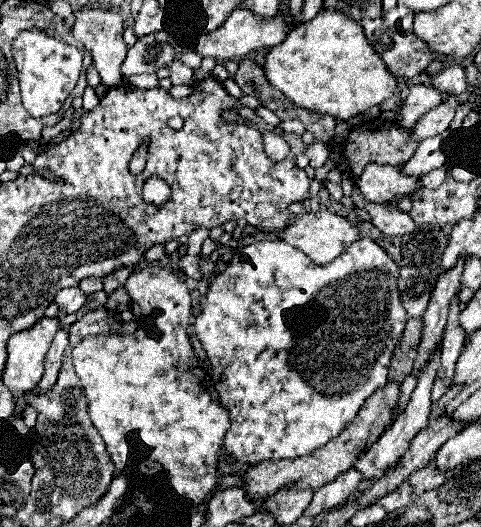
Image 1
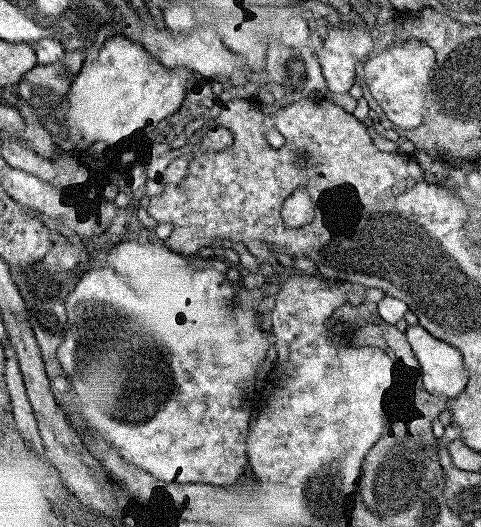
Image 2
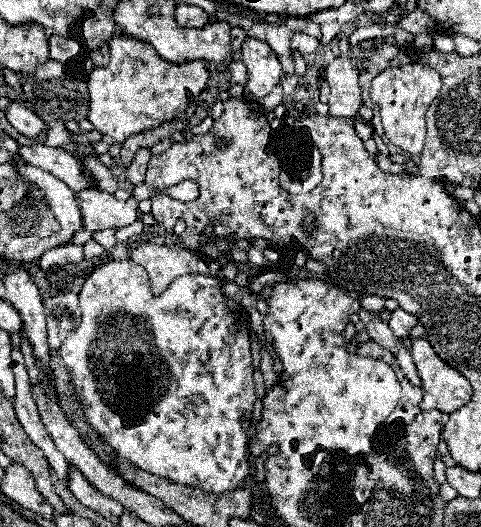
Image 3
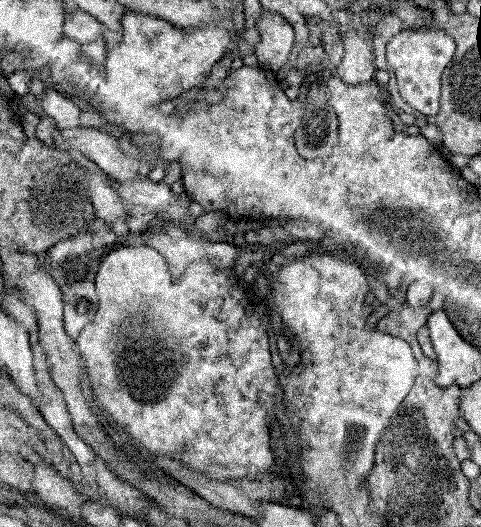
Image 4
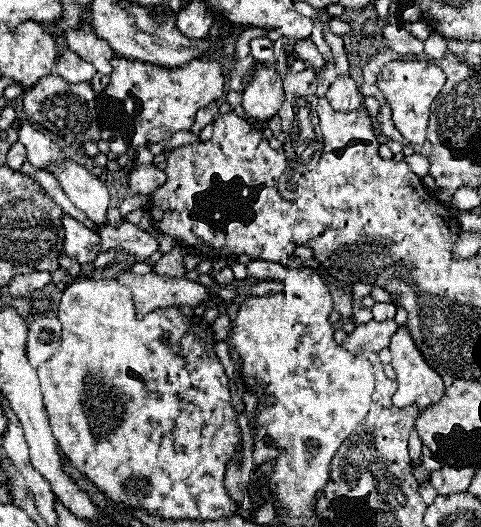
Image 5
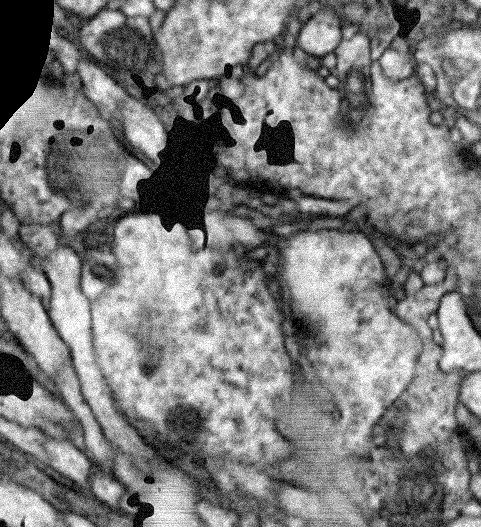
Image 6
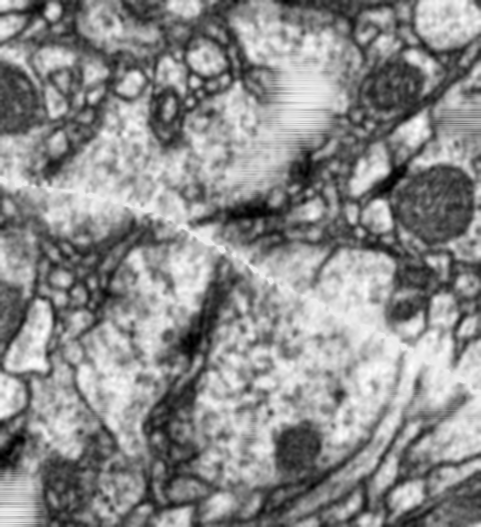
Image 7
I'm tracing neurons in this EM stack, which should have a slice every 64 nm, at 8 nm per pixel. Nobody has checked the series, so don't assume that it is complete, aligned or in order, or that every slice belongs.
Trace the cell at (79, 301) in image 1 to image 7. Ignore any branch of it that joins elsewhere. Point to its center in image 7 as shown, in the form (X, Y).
(58, 276)

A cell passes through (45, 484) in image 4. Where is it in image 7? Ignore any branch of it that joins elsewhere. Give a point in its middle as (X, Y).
(404, 498)

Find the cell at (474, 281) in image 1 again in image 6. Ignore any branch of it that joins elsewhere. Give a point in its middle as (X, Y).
(34, 279)

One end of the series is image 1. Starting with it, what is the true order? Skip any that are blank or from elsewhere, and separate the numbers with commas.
1, 2, 3, 4, 5, 6, 7

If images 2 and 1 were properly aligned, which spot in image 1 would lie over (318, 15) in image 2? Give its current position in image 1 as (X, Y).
(127, 0)

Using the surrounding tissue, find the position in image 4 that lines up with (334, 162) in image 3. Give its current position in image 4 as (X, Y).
(351, 127)

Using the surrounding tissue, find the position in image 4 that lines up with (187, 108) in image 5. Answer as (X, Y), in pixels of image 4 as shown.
(200, 63)

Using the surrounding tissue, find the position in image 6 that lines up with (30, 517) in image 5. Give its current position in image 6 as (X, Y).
(78, 449)

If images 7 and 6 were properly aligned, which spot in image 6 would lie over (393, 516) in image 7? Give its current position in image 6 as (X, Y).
(85, 485)

